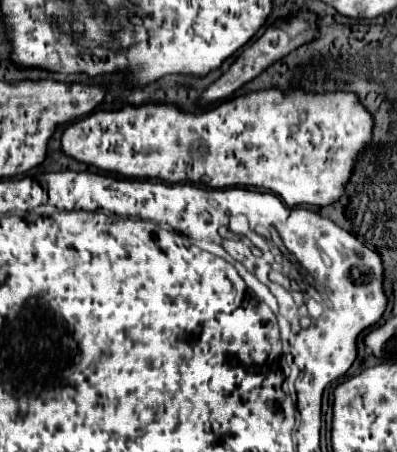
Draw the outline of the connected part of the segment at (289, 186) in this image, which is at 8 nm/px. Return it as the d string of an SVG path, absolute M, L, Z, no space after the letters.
M257 91L257 93L229 99L229 101L221 103L219 107L203 109L203 111L205 113L183 113L175 105L141 105L141 107L127 105L119 111L97 111L97 113L87 115L81 121L69 125L63 131L63 137L61 137L63 151L77 161L83 161L83 163L95 165L103 171L113 171L113 173L119 173L125 177L153 177L153 179L163 179L167 183L181 183L181 181L201 183L203 181L205 187L213 187L213 189L259 187L259 189L273 191L289 207L295 207L295 205L325 205L325 203L331 203L331 199L337 199L339 193L343 193L343 183L347 183L347 175L351 175L351 167L355 165L355 159L359 159L359 155L363 155L363 147L371 139L371 115L369 115L369 111L365 111L365 107L359 103L359 99L355 99L355 95L351 95L351 93L303 95L303 91L289 91L283 95L281 91Z

